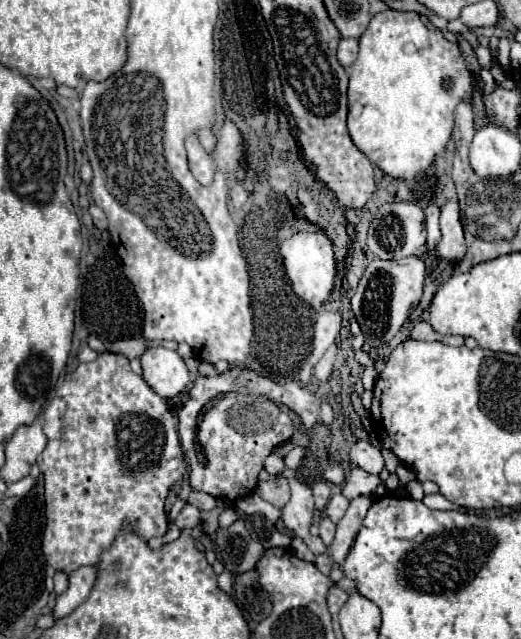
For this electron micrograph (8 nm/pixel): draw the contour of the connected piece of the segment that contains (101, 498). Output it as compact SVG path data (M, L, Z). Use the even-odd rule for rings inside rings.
M105 351L91 363L79 363L73 373L65 375L63 385L43 411L43 419L47 447L39 455L37 465L45 483L43 499L47 523L43 529L41 551L53 569L71 573L77 567L95 565L99 553L115 539L123 519L129 519L135 533L147 539L163 537L167 533L167 515L163 509L165 497L171 485L185 475L187 463L179 443L177 423L167 401L163 401L143 377L137 377L131 371L125 355Z

